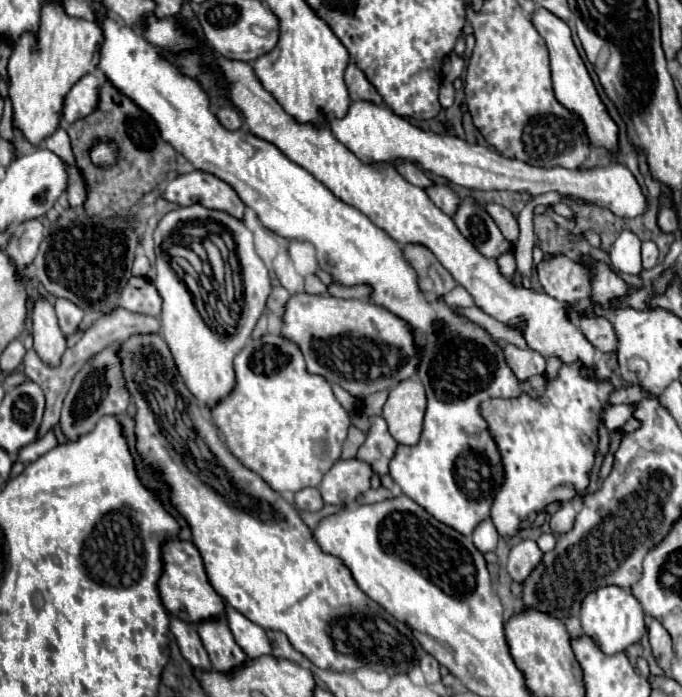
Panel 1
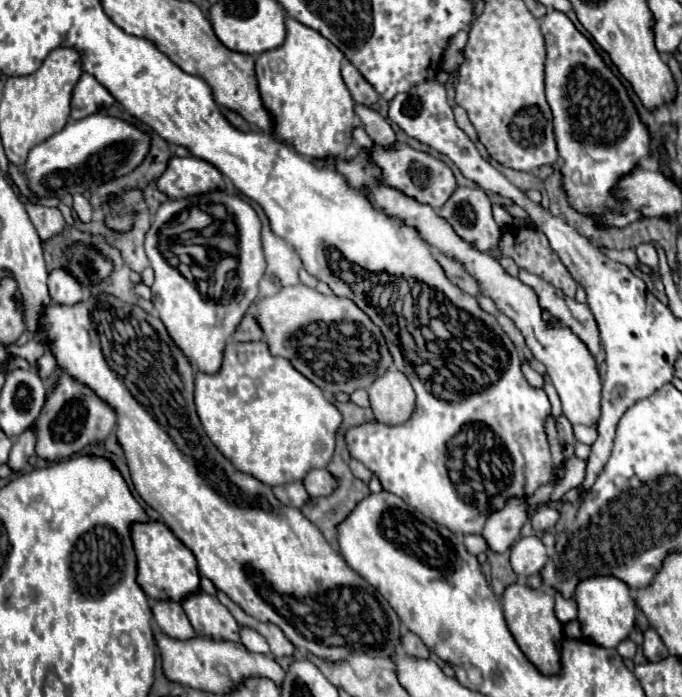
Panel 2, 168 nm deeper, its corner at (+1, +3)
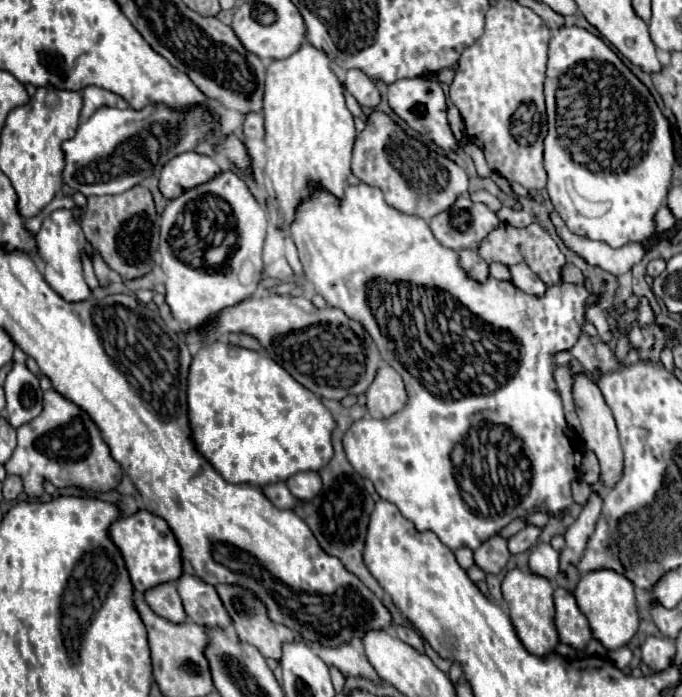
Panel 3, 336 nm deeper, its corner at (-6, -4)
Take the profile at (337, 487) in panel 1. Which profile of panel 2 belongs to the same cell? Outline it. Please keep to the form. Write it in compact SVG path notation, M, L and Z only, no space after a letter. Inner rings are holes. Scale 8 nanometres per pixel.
M312 469L306 477L304 477L304 487L306 493L310 497L322 497L322 495L330 495L332 489L336 487L336 479L326 471L326 469Z

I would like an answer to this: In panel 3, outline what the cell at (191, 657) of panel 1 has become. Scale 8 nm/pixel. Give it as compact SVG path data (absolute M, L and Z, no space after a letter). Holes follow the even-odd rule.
M175 582L159 584L159 586L151 588L151 590L147 590L145 592L145 602L151 606L151 610L157 616L161 616L165 620L171 620L175 624L181 624L187 618Z

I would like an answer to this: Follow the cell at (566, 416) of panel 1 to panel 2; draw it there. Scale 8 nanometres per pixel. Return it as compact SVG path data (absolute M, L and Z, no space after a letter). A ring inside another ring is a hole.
M508 499L506 507L492 513L484 525L482 537L486 539L488 551L492 553L508 551L526 521L528 509L524 499Z

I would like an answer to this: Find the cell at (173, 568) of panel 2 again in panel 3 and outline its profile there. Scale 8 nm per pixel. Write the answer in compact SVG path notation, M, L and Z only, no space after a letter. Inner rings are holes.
M141 510L133 516L119 518L111 526L111 538L123 552L123 558L127 560L127 570L131 574L131 582L137 592L147 592L149 588L155 588L159 584L179 580L179 576L183 574L181 548L177 544L175 534L169 528L169 524L163 518L159 518L147 510Z

